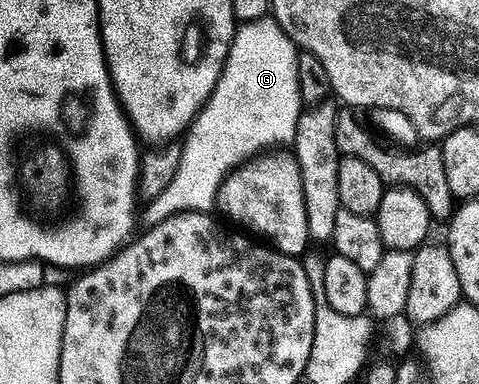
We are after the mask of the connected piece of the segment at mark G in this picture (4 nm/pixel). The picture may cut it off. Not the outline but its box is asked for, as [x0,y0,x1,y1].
[143,21,303,224]

